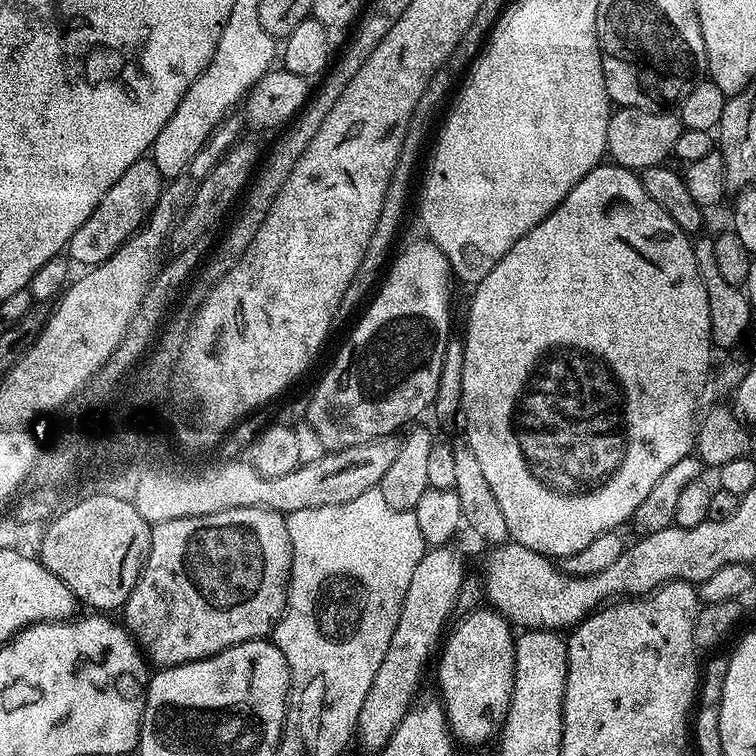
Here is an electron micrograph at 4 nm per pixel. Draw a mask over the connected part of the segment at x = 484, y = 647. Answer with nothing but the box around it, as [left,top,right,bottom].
[439,607,516,745]

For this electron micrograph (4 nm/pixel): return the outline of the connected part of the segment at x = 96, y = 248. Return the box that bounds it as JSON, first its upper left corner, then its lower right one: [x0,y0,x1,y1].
[66,158,166,266]

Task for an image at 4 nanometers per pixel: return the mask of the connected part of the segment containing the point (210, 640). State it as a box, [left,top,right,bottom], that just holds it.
[122,508,292,666]

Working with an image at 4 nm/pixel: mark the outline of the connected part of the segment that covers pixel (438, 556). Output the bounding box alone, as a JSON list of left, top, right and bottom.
[355,546,466,754]

